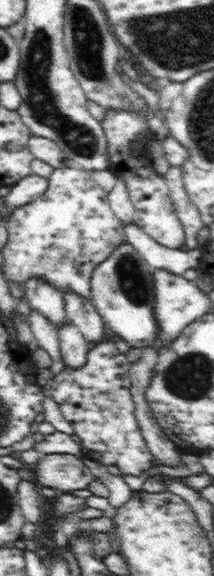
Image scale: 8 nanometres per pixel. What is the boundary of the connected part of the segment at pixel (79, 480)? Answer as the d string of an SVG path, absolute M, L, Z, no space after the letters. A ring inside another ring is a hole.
M46 454L32 468L36 474L36 483L63 492L86 489L96 478L82 458L72 454Z

